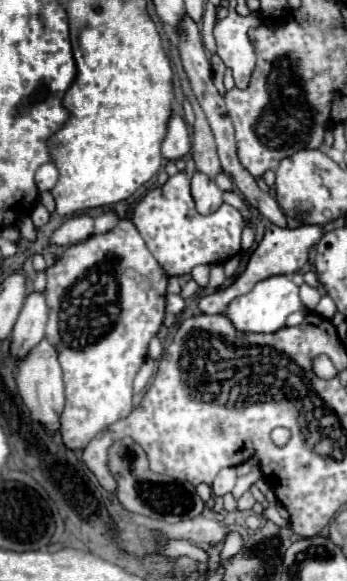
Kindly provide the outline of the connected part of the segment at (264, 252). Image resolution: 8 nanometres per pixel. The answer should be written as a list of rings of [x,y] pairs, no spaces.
[[[271,224],[267,230],[265,230],[265,236],[263,240],[259,242],[259,246],[255,248],[255,252],[251,254],[249,262],[247,262],[247,268],[243,270],[241,276],[237,276],[233,280],[231,286],[227,288],[219,288],[215,290],[213,294],[207,294],[199,300],[199,310],[205,312],[205,314],[221,314],[227,310],[227,306],[231,304],[231,300],[235,300],[237,296],[243,296],[247,294],[257,282],[269,278],[269,276],[277,276],[277,274],[293,274],[297,272],[305,262],[307,262],[307,254],[309,254],[309,248],[319,242],[323,234],[323,228],[321,226],[301,226],[301,228],[279,228],[275,224]]]

